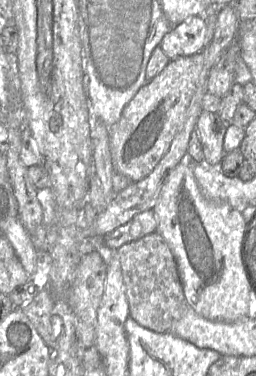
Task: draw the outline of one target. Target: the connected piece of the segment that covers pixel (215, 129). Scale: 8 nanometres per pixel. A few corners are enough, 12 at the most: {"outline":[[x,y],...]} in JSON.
{"outline":[[203,110],[196,124],[204,163],[219,167],[227,124]]}

